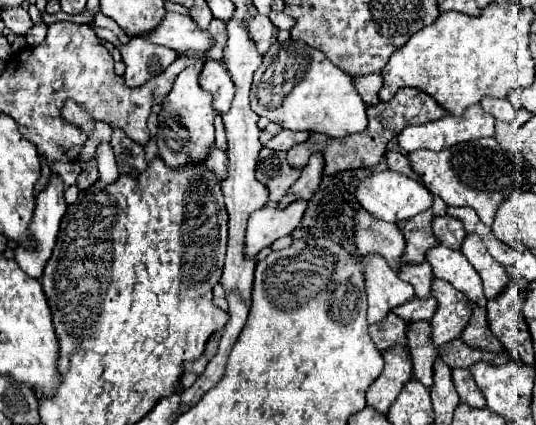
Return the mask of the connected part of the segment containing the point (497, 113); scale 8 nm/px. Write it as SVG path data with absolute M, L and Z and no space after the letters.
M484 97L480 101L482 109L486 113L490 113L492 117L496 117L498 121L514 121L516 119L516 109L512 107L512 103L508 99L492 99L492 97Z

